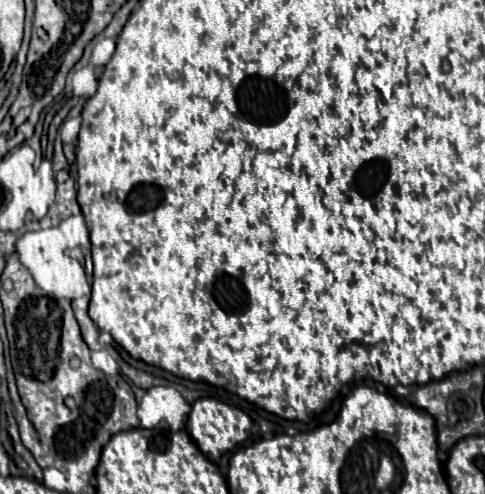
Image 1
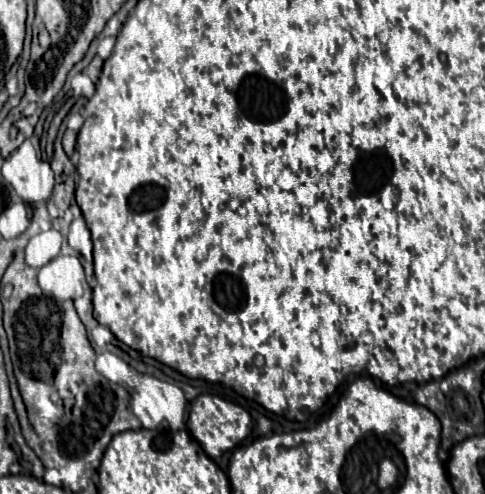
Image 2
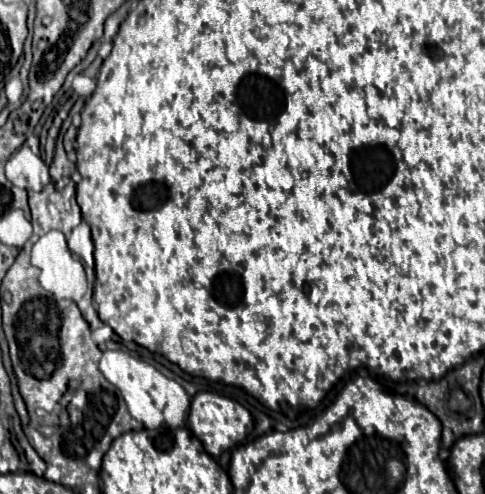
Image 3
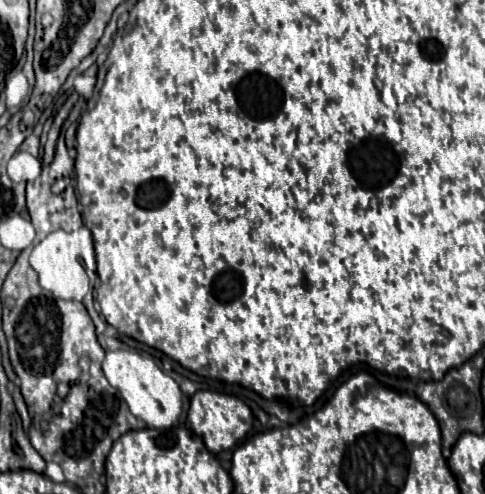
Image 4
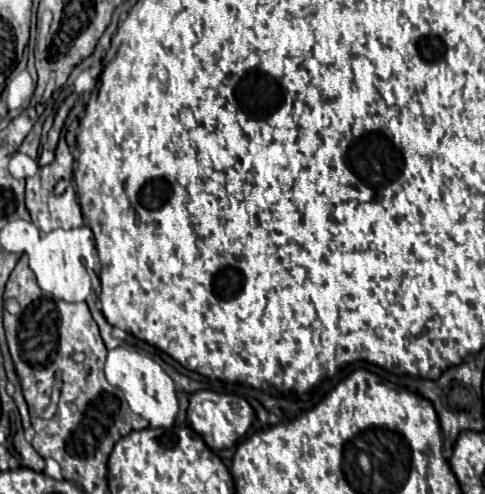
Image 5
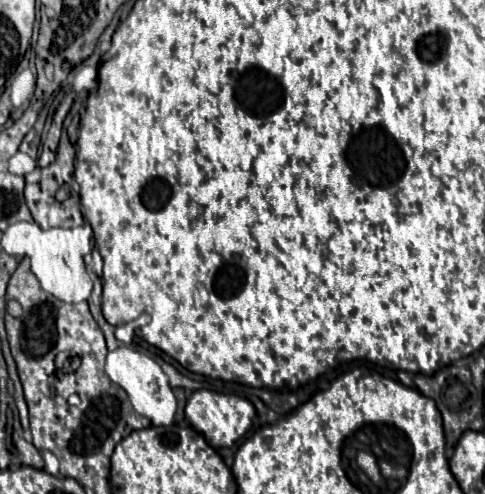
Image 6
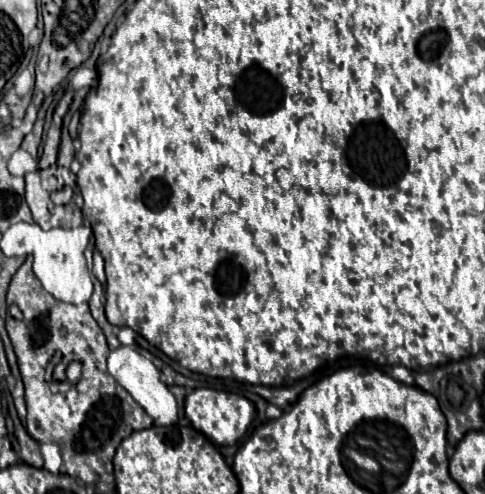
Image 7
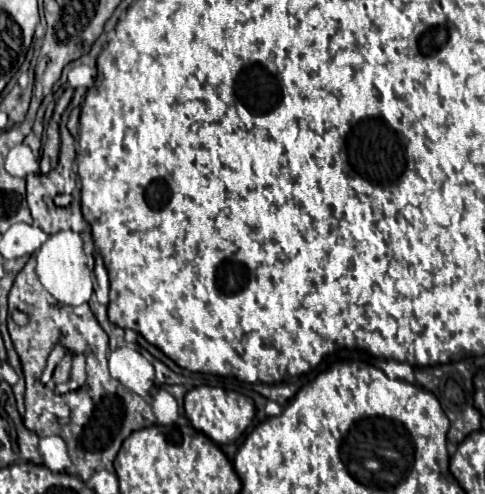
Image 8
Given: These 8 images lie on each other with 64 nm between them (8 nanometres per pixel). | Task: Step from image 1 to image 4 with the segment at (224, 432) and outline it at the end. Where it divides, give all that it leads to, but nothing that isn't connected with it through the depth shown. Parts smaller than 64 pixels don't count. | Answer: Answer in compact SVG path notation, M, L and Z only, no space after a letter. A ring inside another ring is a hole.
M200 390L190 398L190 408L188 408L188 422L190 430L196 432L206 444L206 448L212 454L218 454L222 450L234 448L252 428L252 412L250 408L236 396L220 394L220 392L210 392L210 390Z

